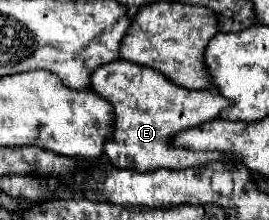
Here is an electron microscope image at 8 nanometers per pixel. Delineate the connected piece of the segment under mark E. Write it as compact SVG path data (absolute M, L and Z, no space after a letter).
M125 59L101 65L93 73L91 83L93 89L115 109L115 131L113 139L105 143L105 153L117 169L137 169L139 173L145 173L161 167L189 169L221 159L233 159L231 155L217 151L193 151L173 145L173 137L177 133L221 119L221 113L231 107L231 101L227 101L217 89L191 91L173 85L173 81L169 81L163 73L157 73L157 69L141 67Z

